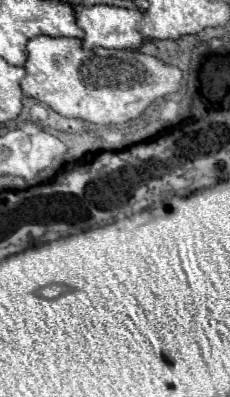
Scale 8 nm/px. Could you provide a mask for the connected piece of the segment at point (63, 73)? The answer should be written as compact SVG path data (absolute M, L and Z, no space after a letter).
M32 38L28 42L28 60L24 68L28 72L28 76L22 80L22 90L26 96L48 104L52 110L66 118L80 118L92 124L124 124L136 120L154 100L178 92L182 80L182 70L162 62L160 58L142 54L138 50L84 50L80 38Z

